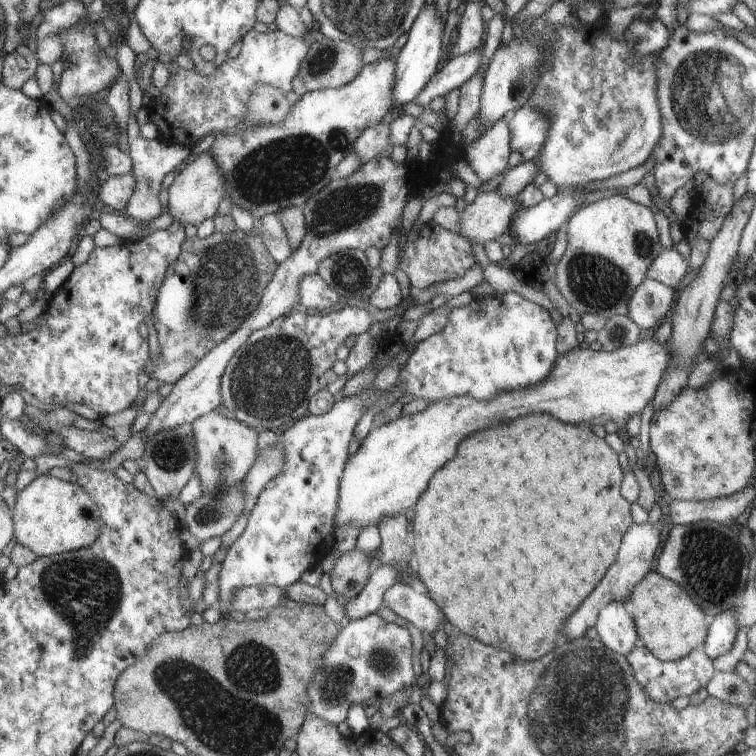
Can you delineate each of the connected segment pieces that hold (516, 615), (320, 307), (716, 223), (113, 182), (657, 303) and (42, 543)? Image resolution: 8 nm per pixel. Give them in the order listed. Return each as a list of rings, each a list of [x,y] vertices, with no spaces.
[[[528,414],[528,416],[522,416],[522,418],[516,418],[516,420],[508,420],[496,428],[488,428],[488,430],[482,430],[482,432],[474,432],[472,436],[468,436],[468,440],[464,440],[464,444],[460,444],[460,452],[456,454],[456,460],[448,462],[446,466],[439,468],[435,472],[434,478],[430,480],[428,488],[419,496],[418,502],[415,504],[415,515],[412,520],[413,531],[410,534],[410,539],[414,554],[415,572],[420,580],[425,584],[429,590],[428,594],[434,602],[441,608],[441,611],[445,614],[445,618],[448,619],[456,631],[462,631],[469,637],[475,638],[485,645],[493,646],[494,648],[512,653],[519,656],[525,661],[535,661],[547,655],[554,647],[558,645],[561,640],[556,640],[562,636],[562,628],[566,624],[566,620],[575,614],[574,610],[582,606],[582,600],[586,599],[596,587],[599,586],[598,582],[602,582],[603,576],[607,574],[612,566],[614,566],[616,559],[619,556],[619,550],[622,546],[623,536],[627,534],[632,526],[632,512],[630,512],[630,504],[623,496],[620,496],[620,484],[622,484],[622,468],[618,464],[618,454],[606,444],[606,440],[598,438],[592,428],[588,424],[562,424],[560,420],[548,416],[548,414]]]
[[[318,274],[303,276],[299,282],[299,308],[314,308],[319,312],[329,312],[343,304],[342,297]]]
[[[712,177],[701,184],[701,191],[690,190],[691,211],[679,222],[684,230],[684,239],[714,240],[730,214],[734,200],[734,184],[717,183]]]
[[[130,173],[112,175],[99,184],[98,199],[103,202],[102,208],[113,212],[124,213],[124,208],[134,192],[135,176]]]
[[[645,278],[635,294],[631,296],[628,316],[644,330],[665,320],[674,304],[674,291],[654,279]]]
[[[49,474],[38,475],[18,492],[11,515],[14,517],[16,541],[37,556],[79,552],[94,544],[103,528],[103,517],[92,495],[78,483]]]

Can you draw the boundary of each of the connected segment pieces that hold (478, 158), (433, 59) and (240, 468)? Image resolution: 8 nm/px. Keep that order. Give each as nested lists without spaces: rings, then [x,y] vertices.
[[[516,110],[508,112],[474,143],[466,145],[464,158],[483,182],[496,178],[508,165],[511,150],[509,120]]]
[[[427,4],[424,7],[420,16],[415,20],[414,26],[408,31],[408,40],[401,51],[396,55],[396,70],[395,70],[395,104],[392,109],[396,107],[401,108],[404,103],[413,101],[420,91],[427,86],[427,82],[436,71],[440,70],[444,63],[444,53],[442,50],[442,34],[444,34],[445,20],[439,8],[434,4]]]
[[[214,410],[195,420],[194,432],[199,457],[196,472],[200,476],[202,492],[223,491],[223,486],[239,483],[239,480],[246,478],[247,472],[258,458],[257,429],[250,428],[236,419],[226,418]]]

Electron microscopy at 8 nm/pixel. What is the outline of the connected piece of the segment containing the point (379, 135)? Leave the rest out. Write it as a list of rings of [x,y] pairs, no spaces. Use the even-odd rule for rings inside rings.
[[[384,122],[373,124],[362,131],[353,148],[360,156],[361,166],[378,159],[380,155],[390,154],[392,145],[388,144],[389,134],[390,125]]]

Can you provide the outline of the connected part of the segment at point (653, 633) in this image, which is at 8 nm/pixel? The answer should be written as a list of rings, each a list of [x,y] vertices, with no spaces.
[[[650,571],[631,594],[634,604],[634,621],[640,642],[659,661],[680,660],[683,656],[700,649],[706,642],[710,628],[706,627],[706,613],[676,581]]]

